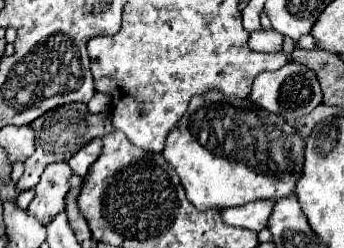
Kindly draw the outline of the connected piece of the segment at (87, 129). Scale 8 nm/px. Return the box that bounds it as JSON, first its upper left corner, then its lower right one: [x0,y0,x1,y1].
[16,104,114,192]

